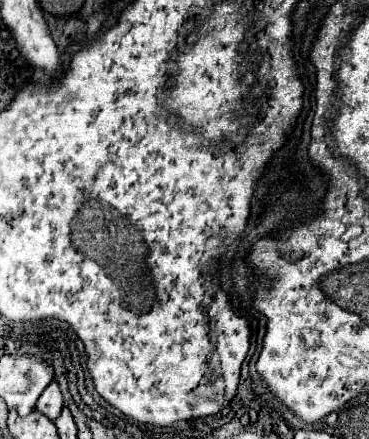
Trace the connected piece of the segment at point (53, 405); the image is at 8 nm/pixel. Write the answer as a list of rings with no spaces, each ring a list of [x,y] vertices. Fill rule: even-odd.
[[[51,381],[47,385],[47,389],[41,393],[39,401],[37,401],[37,407],[35,407],[39,413],[47,415],[47,419],[57,419],[59,417],[59,411],[63,409],[63,395],[59,391],[59,385],[55,381]]]

